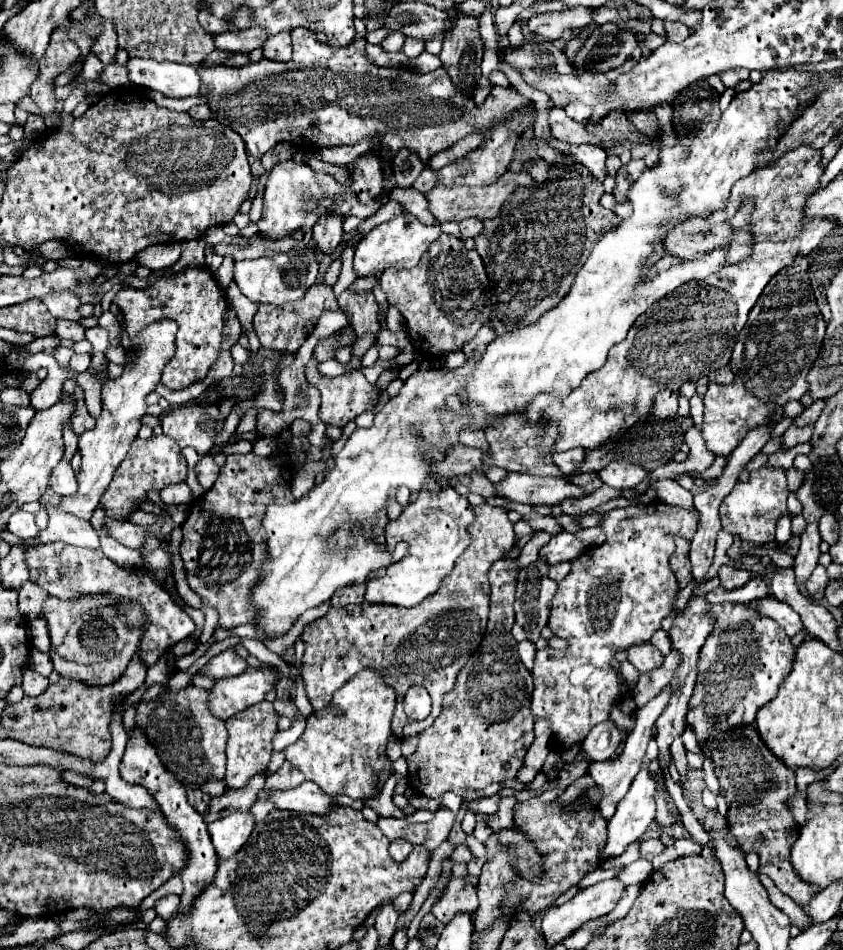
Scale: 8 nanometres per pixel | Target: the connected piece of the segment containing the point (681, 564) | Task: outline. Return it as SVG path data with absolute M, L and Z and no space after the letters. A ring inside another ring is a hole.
M680 539L680 541L676 541L676 551L674 551L674 555L670 557L670 569L672 569L674 575L676 575L678 589L684 589L684 587L692 581L688 549L690 549L690 543L684 541L684 539Z

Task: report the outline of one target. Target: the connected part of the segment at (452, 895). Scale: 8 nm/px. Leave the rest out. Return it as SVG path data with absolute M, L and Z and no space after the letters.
M452 879L448 885L448 891L444 897L434 905L432 915L434 917L448 917L448 921L458 913L470 913L474 915L474 909L478 909L478 897L476 897L476 885L472 885L466 879Z

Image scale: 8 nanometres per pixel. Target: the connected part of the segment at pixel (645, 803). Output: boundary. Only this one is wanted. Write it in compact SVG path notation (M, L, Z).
M640 771L636 775L630 791L626 793L626 797L618 803L618 809L616 809L614 817L608 821L608 837L606 837L606 845L602 849L602 857L600 857L598 867L602 867L604 861L610 861L610 859L622 855L630 843L634 843L636 839L640 839L642 833L648 829L648 825L654 821L654 813L656 813L654 779L650 777L648 771Z

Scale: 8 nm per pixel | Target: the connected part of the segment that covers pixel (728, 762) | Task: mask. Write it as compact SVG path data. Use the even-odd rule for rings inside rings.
M754 725L738 727L736 731L728 731L718 735L708 743L712 751L714 769L750 769L740 771L744 775L738 781L724 781L726 799L730 803L728 813L728 827L730 833L738 839L744 851L754 851L760 857L760 873L770 875L774 885L788 897L792 897L798 905L806 905L820 889L814 885L804 883L792 869L790 863L790 847L798 837L798 825L792 819L788 809L788 799L796 793L796 779L794 771L788 769L778 757L770 753L770 749L760 739ZM750 775L750 777L748 777Z

